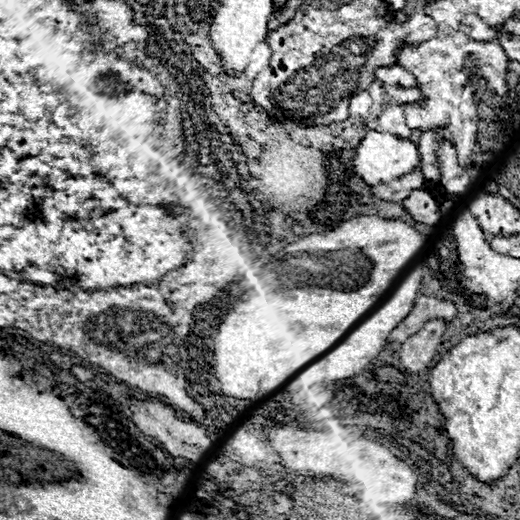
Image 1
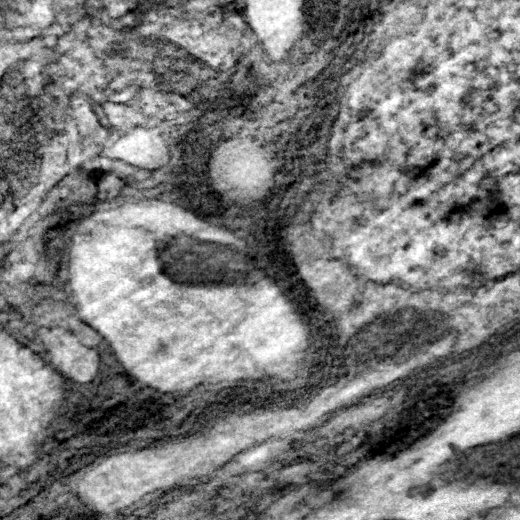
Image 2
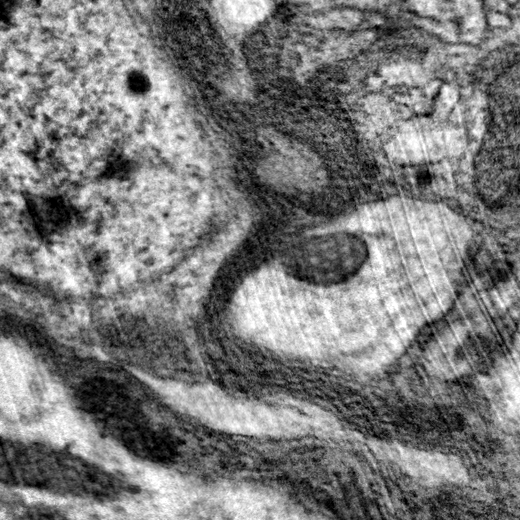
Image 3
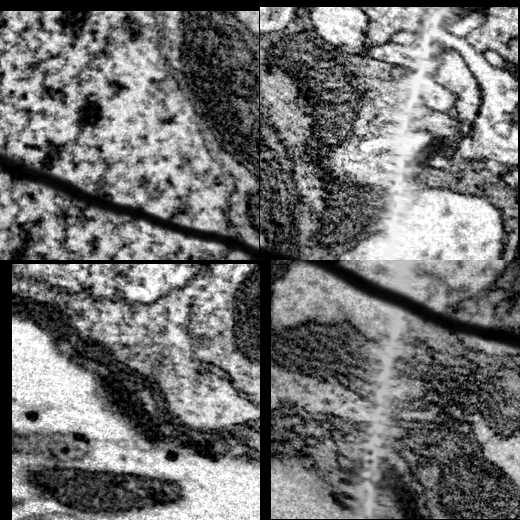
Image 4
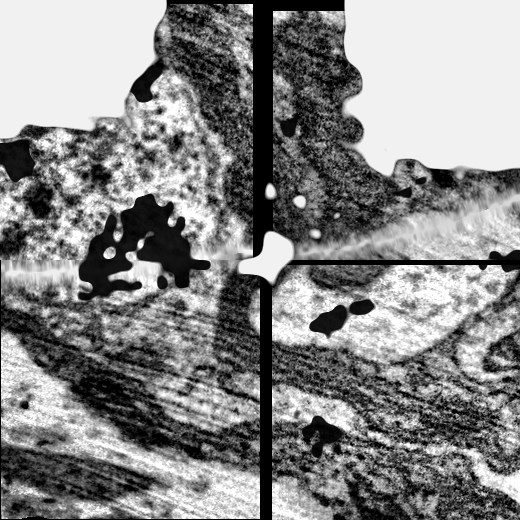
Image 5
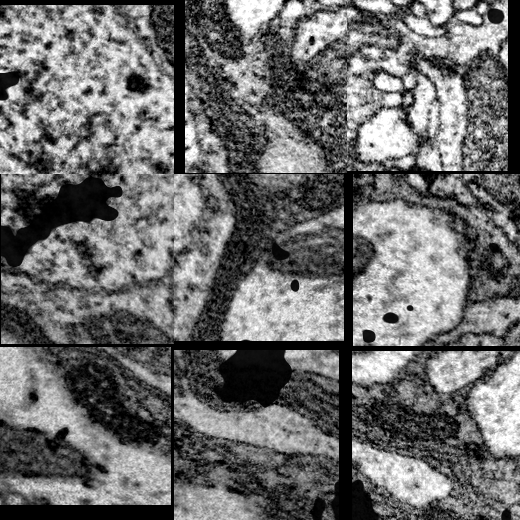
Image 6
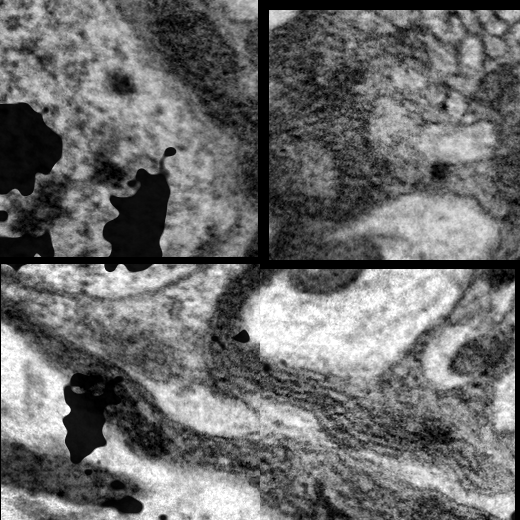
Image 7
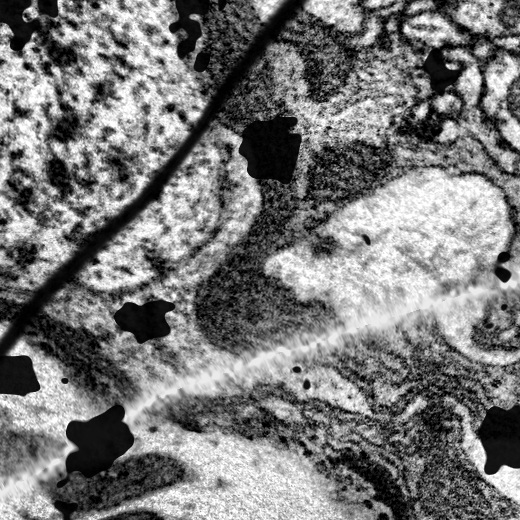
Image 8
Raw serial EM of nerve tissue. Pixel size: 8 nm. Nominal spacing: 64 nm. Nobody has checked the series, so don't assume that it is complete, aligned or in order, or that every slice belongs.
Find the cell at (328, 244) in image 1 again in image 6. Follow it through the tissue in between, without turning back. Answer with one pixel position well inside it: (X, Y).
(338, 289)

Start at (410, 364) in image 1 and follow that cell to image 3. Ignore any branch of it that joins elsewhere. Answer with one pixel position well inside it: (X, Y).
(463, 345)

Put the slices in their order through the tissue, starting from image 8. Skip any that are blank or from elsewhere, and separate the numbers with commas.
8, 4, 5, 7, 3, 6, 2, 1

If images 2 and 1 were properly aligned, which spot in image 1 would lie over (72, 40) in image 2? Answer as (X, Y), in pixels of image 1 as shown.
(454, 29)

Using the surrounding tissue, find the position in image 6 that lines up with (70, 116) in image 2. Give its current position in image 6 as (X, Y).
(435, 109)

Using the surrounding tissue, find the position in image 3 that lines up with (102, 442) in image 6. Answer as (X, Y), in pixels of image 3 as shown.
(113, 457)

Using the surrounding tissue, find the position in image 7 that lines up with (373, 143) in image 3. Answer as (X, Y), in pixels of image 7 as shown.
(384, 143)

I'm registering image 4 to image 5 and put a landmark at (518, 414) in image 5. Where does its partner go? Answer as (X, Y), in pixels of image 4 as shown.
(514, 387)

